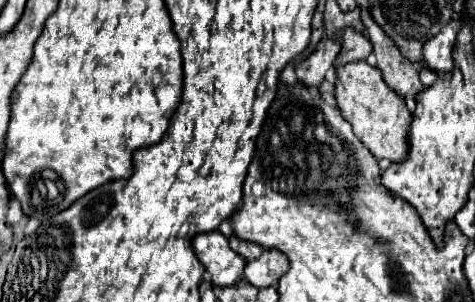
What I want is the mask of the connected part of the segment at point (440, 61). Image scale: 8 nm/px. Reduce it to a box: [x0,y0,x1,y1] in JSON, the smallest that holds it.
[423,22,459,72]

